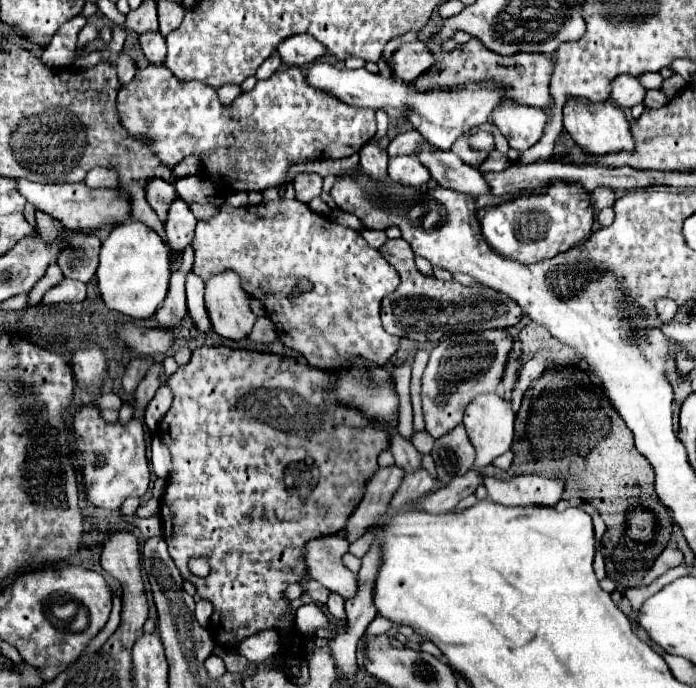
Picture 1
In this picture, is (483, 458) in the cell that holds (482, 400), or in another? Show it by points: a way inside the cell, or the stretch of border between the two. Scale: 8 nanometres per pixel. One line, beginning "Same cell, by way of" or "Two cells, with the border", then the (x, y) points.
Same cell, by way of (490, 422)

